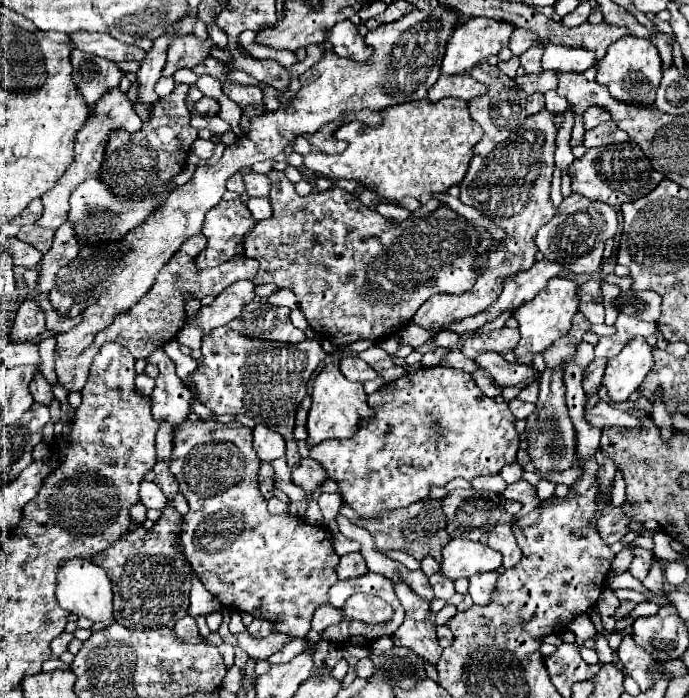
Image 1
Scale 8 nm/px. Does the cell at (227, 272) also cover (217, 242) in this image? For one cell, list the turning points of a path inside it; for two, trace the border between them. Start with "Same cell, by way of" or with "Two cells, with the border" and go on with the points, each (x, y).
Two cells, with the border (202, 232), (206, 236), (207, 245), (202, 253), (195, 258), (195, 264), (200, 269), (217, 267), (231, 258), (235, 258), (235, 256), (244, 254)

